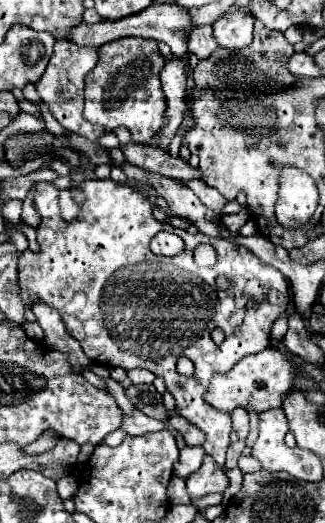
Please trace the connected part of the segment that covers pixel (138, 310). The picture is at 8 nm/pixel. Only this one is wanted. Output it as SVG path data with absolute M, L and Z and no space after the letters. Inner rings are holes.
M84 180L78 184L78 188L84 190L86 202L80 206L80 214L76 220L64 222L58 208L58 188L48 182L36 184L34 204L42 216L42 224L36 228L40 250L24 250L18 260L18 286L24 306L28 308L28 300L34 298L56 308L66 330L80 342L82 350L88 358L92 358L92 362L108 368L118 366L124 370L144 368L162 378L168 392L176 400L176 412L206 434L202 448L216 460L218 466L224 466L226 448L230 446L232 420L230 414L218 414L218 410L212 410L212 406L204 402L204 392L208 390L212 374L228 372L240 358L258 354L260 350L268 348L268 334L274 318L278 318L278 314L282 314L290 304L286 278L280 274L280 270L260 262L260 258L256 258L256 254L252 254L246 246L236 246L236 242L228 242L220 236L194 236L186 230L172 228L170 224L160 224L152 214L150 200L130 186L118 184L114 180ZM160 230L178 234L186 242L186 250L172 258L152 254L148 246ZM202 242L212 244L218 252L218 264L210 270L198 268L192 258L192 250L196 248L196 244ZM216 278L228 278L230 288L220 290L216 286ZM214 328L222 328L226 332L226 340L220 346L214 344L210 338L210 332ZM180 356L186 356L194 362L194 374L190 378L184 378L176 372L174 362ZM178 382L182 382L184 386L178 388Z

